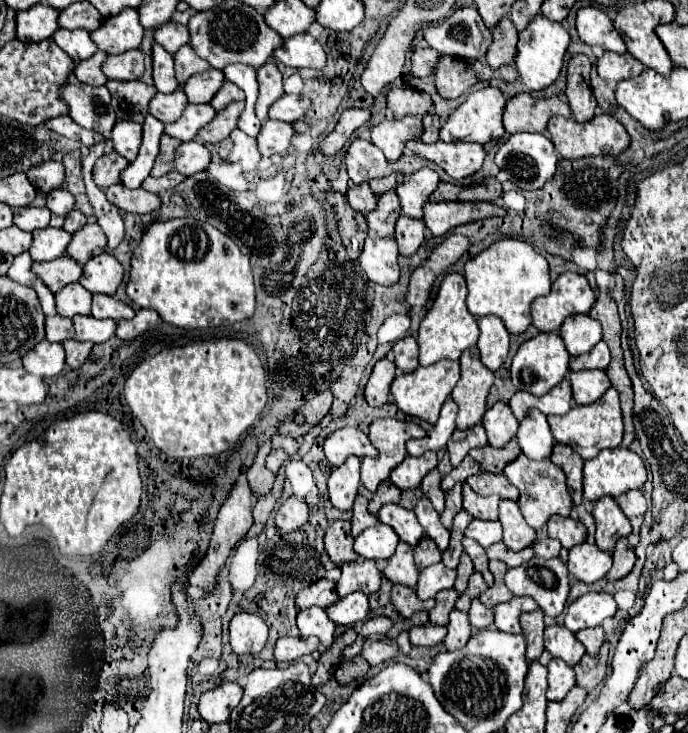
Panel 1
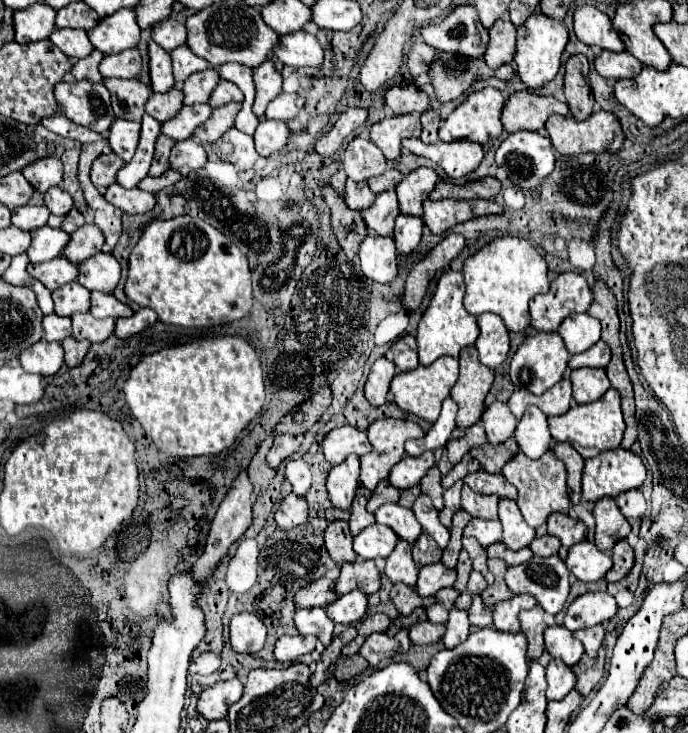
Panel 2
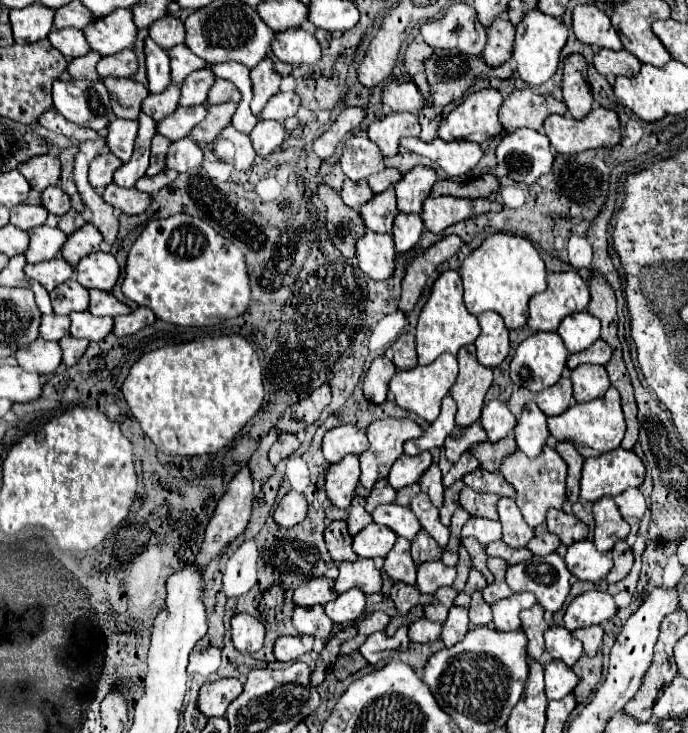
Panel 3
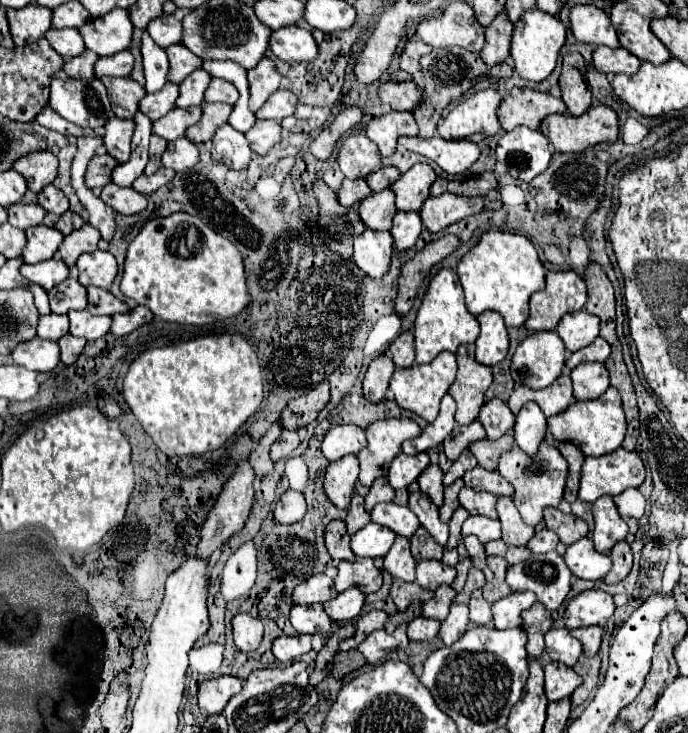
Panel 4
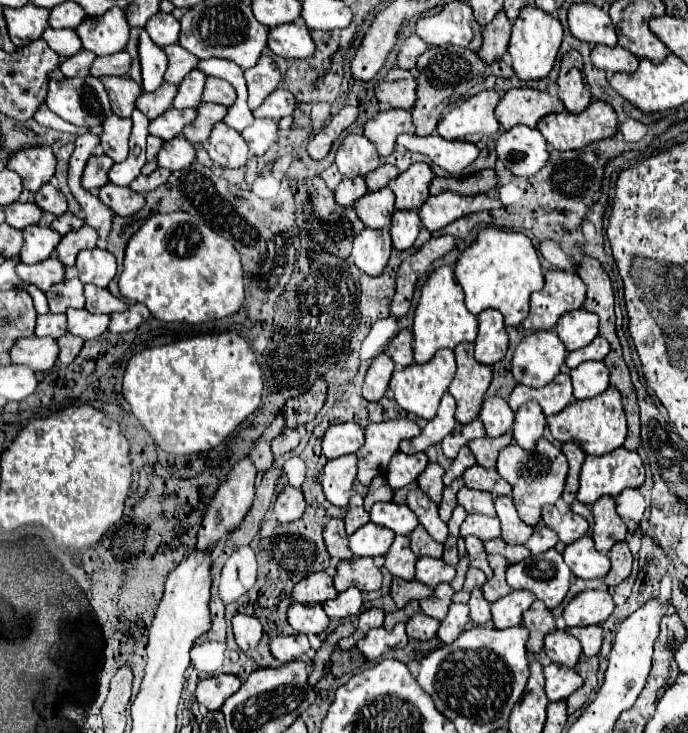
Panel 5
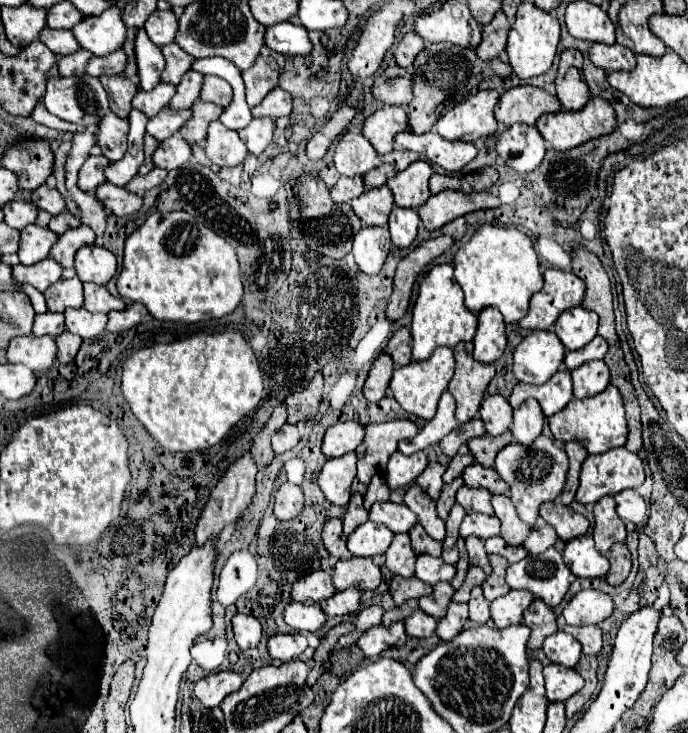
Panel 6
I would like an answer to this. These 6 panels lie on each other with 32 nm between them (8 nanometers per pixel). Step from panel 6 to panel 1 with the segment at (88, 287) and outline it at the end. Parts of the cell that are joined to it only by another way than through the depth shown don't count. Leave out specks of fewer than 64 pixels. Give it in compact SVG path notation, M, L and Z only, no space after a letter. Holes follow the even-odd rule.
M94 294L92 298L92 316L94 318L112 318L112 320L122 320L122 318L132 318L134 310L120 302L114 296L104 296L104 294Z

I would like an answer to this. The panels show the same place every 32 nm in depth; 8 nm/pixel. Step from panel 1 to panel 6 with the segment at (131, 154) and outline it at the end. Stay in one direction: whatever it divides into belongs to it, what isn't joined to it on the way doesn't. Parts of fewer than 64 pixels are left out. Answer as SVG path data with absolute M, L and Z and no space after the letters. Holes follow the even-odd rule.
M116 114L104 116L104 120L100 120L100 132L96 138L104 156L108 156L112 162L122 160L124 152L128 150L128 120L118 118Z

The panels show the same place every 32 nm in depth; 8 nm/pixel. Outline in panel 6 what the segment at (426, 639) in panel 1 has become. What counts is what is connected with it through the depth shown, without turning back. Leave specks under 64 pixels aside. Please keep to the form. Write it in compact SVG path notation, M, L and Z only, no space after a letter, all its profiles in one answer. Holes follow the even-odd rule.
M416 610L410 618L404 620L406 634L412 638L430 638L436 632L436 624L438 624L438 620L424 614L422 610Z

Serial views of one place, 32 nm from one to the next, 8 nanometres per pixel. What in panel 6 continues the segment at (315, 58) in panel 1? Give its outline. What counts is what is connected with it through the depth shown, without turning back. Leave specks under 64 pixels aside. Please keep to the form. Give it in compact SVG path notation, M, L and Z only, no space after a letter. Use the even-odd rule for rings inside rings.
M280 22L280 24L268 26L266 46L282 56L308 56L312 52L308 30L292 22Z

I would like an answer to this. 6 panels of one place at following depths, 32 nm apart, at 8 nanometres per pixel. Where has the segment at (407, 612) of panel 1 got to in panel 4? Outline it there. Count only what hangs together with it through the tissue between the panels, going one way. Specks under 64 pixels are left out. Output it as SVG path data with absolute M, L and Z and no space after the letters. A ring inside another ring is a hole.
M394 580L392 590L390 590L390 596L392 596L394 604L398 606L398 610L400 610L400 612L406 612L408 606L410 606L412 602L424 602L424 600L430 600L434 594L422 590L416 582L406 584L404 580Z

